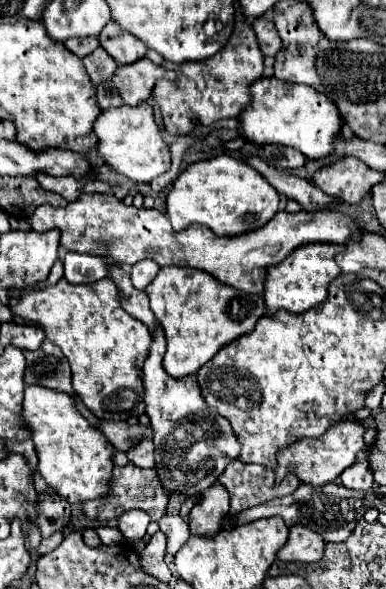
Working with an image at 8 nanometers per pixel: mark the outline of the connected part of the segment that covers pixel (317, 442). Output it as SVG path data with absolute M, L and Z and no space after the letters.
M341 419L341 423L337 421L319 439L299 439L291 443L289 447L277 453L277 469L275 469L277 481L283 479L287 473L295 473L303 483L313 483L313 485L331 483L335 477L341 475L343 469L355 463L357 453L365 447L363 433L365 433L365 427L359 421Z

